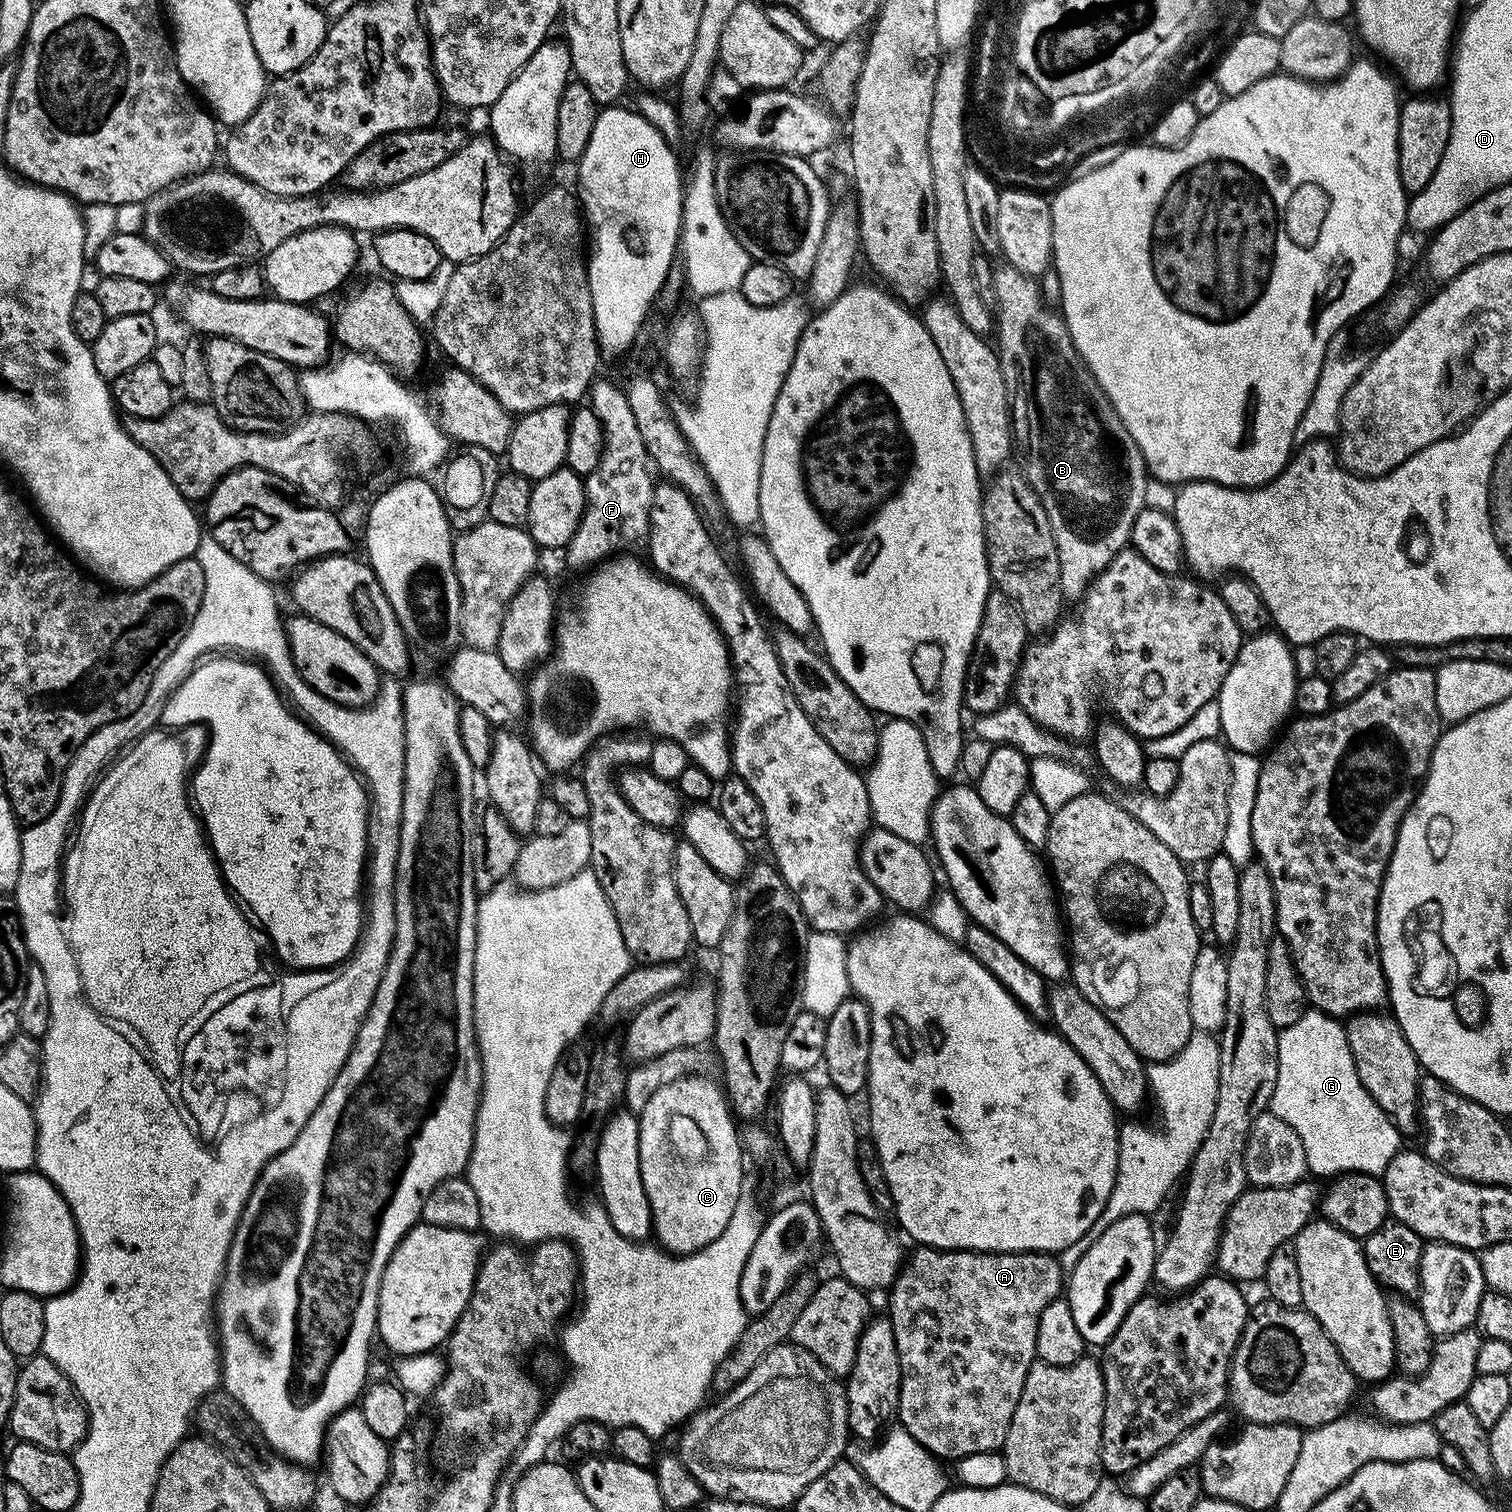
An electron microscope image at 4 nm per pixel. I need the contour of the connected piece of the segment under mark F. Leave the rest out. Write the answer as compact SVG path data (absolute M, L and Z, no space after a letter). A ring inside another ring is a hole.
M597 379L590 389L590 407L604 431L604 449L596 469L584 477L586 506L566 549L569 566L583 570L647 541L654 487L654 472L634 410L630 410L627 391L608 380Z

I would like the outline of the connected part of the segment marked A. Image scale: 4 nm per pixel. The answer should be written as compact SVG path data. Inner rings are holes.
M916 1246L913 1249L912 1257L909 1260L907 1257L903 1261L900 1273L897 1274L896 1280L887 1293L889 1296L886 1315L892 1323L900 1363L899 1427L907 1430L926 1451L944 1462L965 1460L970 1454L1000 1452L1006 1442L1006 1434L1010 1430L1010 1422L1014 1418L1018 1398L1022 1398L1022 1386L1026 1382L1026 1374L1030 1366L1038 1360L1036 1343L1042 1310L1046 1310L1050 1302L1061 1299L1066 1288L1065 1269L1061 1268L1059 1259L1050 1252L965 1252L927 1246Z

